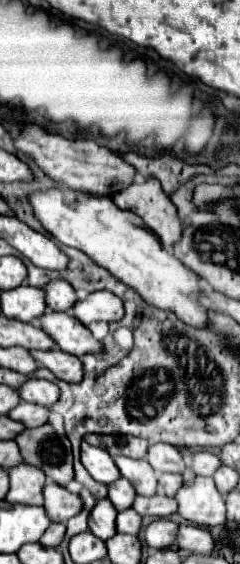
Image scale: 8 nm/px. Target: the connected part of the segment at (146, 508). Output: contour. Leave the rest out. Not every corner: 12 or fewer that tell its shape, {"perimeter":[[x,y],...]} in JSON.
{"perimeter":[[158,491],[155,498],[137,496],[133,510],[141,516],[167,518],[177,500]]}

